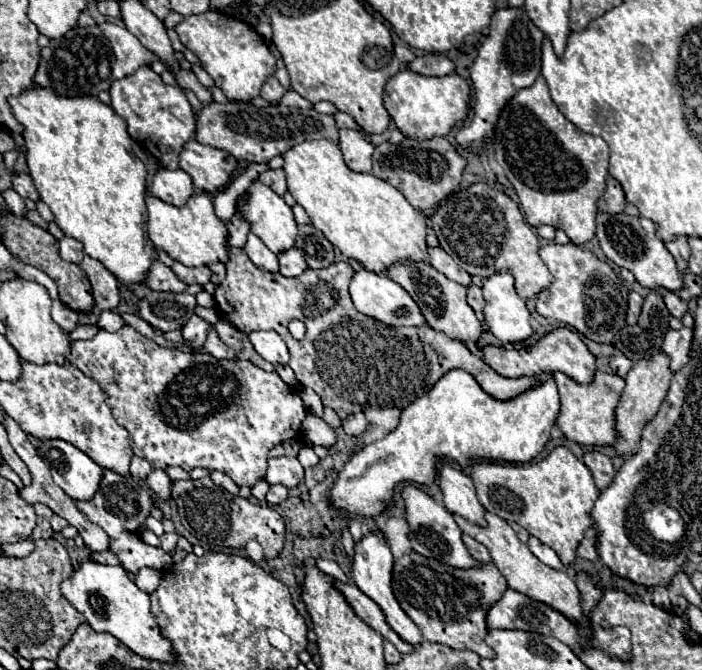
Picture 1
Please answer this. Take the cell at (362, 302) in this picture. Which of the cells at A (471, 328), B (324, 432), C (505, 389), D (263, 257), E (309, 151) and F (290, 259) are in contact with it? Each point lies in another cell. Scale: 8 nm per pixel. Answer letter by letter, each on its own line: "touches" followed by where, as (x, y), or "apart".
A: touches (408, 293)
B: apart
C: touches (373, 317)
D: apart
E: touches (374, 271)
F: apart

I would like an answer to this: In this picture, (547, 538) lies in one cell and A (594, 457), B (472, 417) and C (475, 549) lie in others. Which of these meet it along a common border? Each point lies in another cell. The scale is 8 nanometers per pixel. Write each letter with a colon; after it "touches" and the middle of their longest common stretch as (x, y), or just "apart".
A: touches (591, 474)
B: touches (501, 462)
C: apart

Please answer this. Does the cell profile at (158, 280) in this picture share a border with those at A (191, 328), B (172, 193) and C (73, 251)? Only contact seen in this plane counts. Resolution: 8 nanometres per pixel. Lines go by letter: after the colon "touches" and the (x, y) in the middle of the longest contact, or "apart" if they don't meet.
A: apart
B: apart
C: apart

